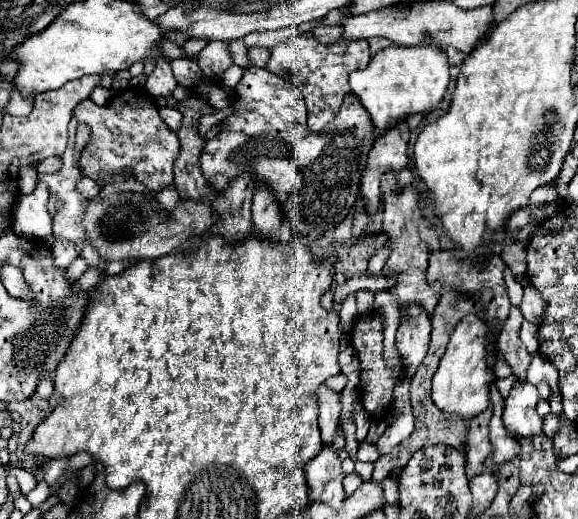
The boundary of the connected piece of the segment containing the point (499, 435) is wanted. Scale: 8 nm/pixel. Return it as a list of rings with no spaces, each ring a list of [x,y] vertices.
[[[490,385],[490,403],[492,403],[492,419],[490,419],[490,441],[494,445],[494,455],[490,455],[484,461],[484,467],[488,471],[492,471],[492,467],[498,467],[506,461],[512,461],[518,453],[520,453],[520,443],[516,439],[512,439],[506,431],[506,427],[502,425],[502,409],[504,409],[504,399],[498,393],[496,385]]]

